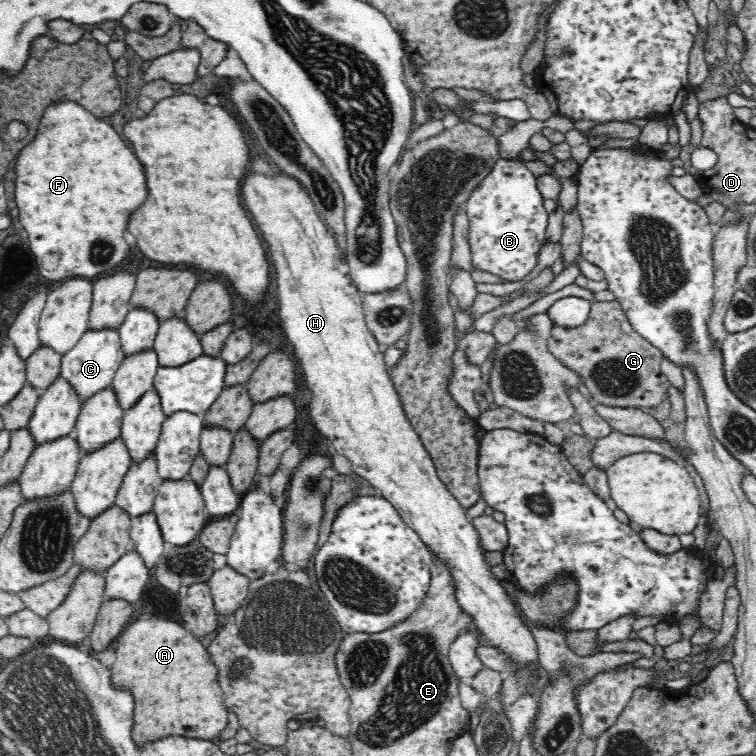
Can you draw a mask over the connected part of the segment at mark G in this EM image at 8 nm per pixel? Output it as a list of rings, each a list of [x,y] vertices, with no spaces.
[[[617,300],[592,301],[588,318],[580,326],[566,328],[554,323],[547,349],[568,368],[579,372],[593,403],[608,407],[636,406],[649,411],[667,398],[670,382],[660,368],[661,350],[632,328]]]

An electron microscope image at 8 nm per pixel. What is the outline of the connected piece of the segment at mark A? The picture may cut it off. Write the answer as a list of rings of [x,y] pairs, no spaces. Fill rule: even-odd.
[[[148,618],[136,620],[122,630],[115,644],[116,660],[111,666],[112,682],[118,688],[126,688],[132,692],[136,710],[134,710],[134,728],[132,736],[138,744],[162,738],[162,736],[186,736],[216,740],[218,732],[226,728],[229,710],[224,706],[224,693],[216,682],[216,670],[212,670],[212,662],[208,662],[208,652],[198,642],[192,631],[172,620]]]

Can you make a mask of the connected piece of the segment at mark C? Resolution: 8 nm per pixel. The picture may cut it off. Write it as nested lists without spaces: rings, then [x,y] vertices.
[[[88,328],[76,342],[76,346],[62,355],[60,373],[84,402],[90,399],[92,394],[112,384],[114,374],[120,368],[124,356],[118,328]]]

